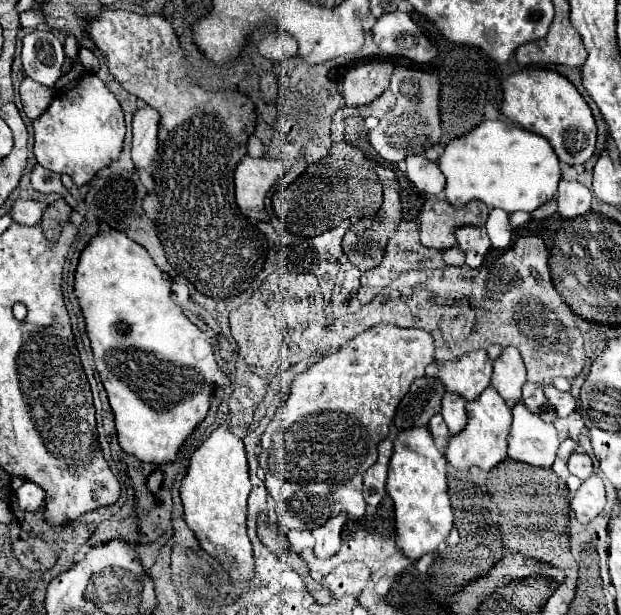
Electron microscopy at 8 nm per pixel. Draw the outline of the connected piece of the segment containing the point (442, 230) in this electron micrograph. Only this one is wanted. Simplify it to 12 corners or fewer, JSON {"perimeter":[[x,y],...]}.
{"perimeter":[[427,200],[419,212],[423,246],[455,246],[455,230],[485,224],[483,204]]}

